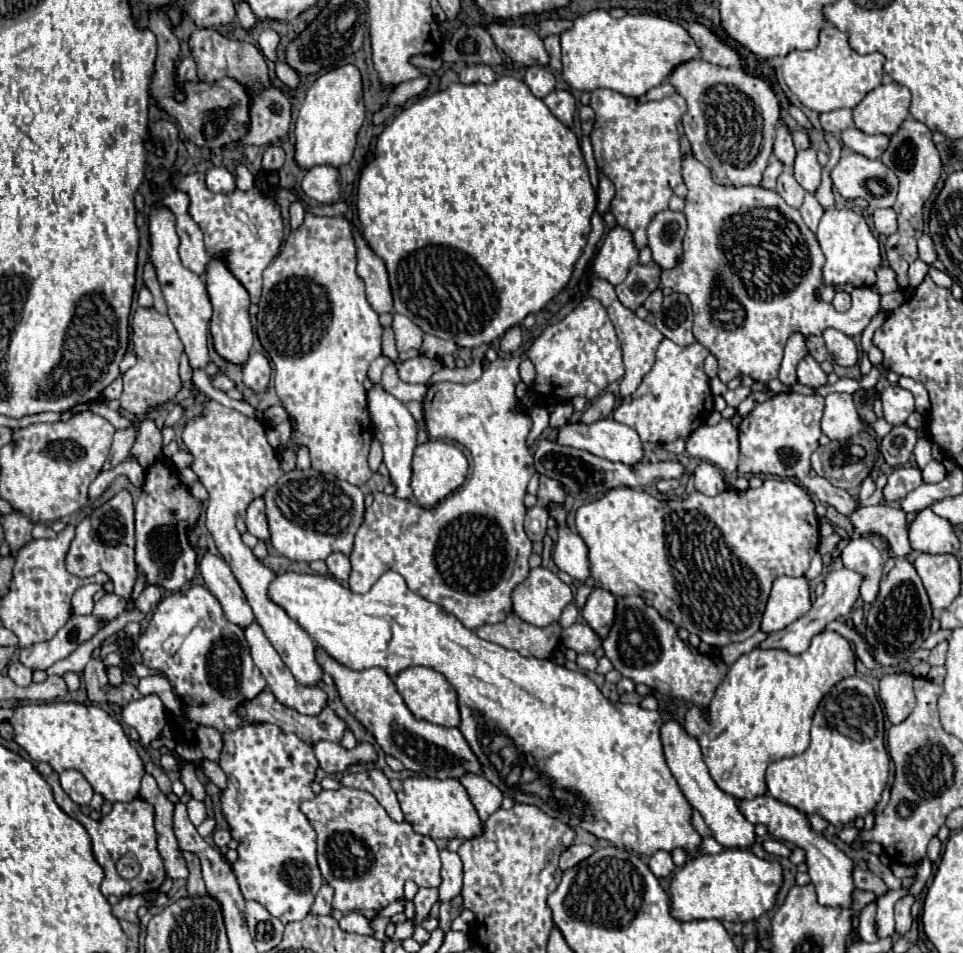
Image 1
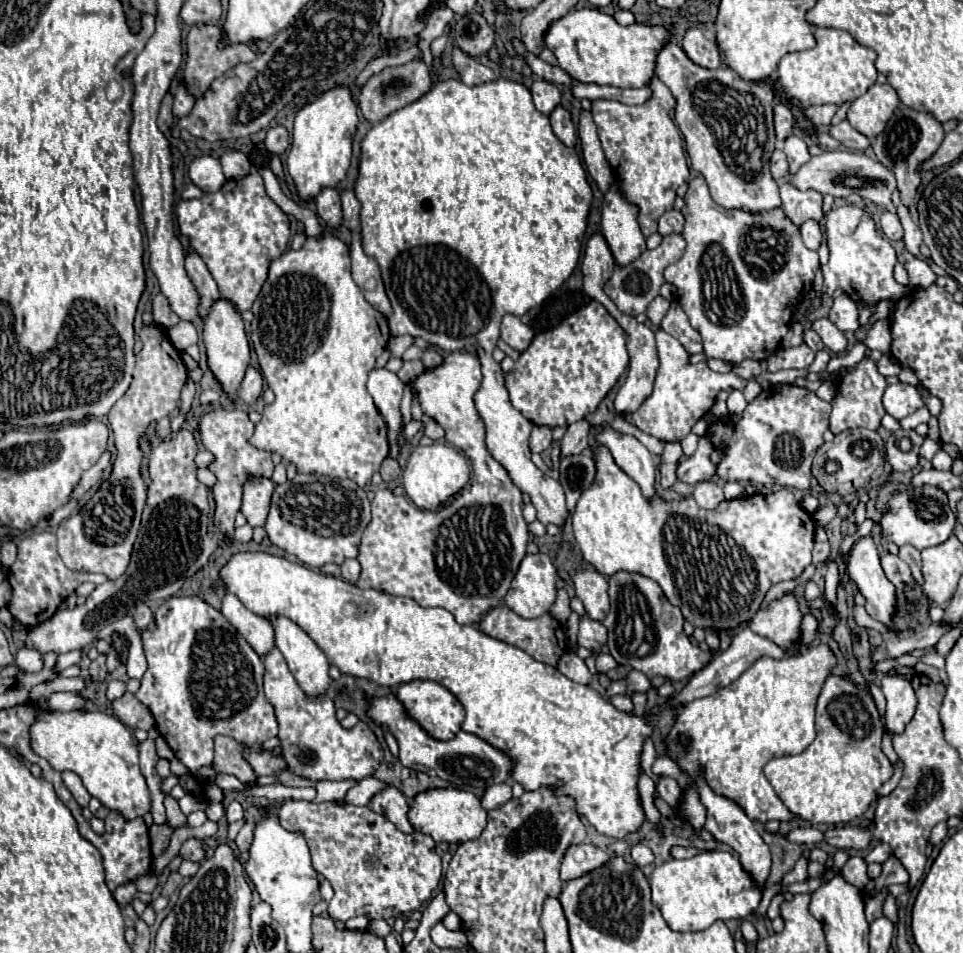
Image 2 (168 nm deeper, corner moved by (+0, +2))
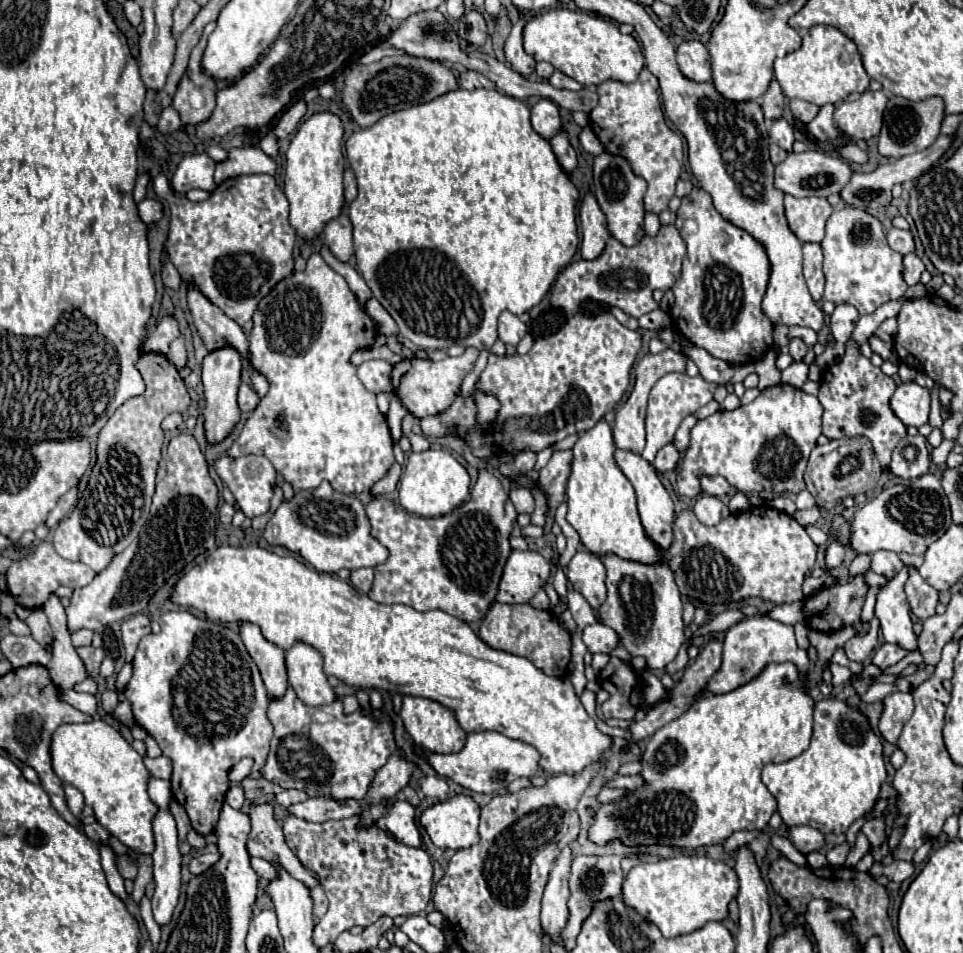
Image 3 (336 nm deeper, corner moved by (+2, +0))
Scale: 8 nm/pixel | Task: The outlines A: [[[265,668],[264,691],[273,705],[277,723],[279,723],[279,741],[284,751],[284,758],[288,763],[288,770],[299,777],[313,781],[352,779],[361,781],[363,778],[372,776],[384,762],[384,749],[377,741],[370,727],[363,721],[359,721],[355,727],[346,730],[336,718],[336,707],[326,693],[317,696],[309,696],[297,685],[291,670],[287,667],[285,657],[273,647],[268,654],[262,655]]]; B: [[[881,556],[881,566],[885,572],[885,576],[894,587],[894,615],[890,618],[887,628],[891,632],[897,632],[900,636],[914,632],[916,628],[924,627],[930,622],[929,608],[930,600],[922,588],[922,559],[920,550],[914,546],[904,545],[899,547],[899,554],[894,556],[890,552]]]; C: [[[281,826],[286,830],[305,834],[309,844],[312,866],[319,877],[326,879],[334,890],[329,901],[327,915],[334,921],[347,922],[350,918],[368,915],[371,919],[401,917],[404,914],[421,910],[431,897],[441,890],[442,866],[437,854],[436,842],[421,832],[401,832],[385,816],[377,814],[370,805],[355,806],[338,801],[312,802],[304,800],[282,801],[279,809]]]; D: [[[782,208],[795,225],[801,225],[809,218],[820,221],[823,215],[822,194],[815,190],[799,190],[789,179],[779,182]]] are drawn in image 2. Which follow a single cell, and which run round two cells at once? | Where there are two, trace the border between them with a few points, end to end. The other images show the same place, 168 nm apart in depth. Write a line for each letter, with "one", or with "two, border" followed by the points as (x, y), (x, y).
A: one
B: two, border (898, 554), (908, 565), (912, 577), (921, 585)
C: one
D: one

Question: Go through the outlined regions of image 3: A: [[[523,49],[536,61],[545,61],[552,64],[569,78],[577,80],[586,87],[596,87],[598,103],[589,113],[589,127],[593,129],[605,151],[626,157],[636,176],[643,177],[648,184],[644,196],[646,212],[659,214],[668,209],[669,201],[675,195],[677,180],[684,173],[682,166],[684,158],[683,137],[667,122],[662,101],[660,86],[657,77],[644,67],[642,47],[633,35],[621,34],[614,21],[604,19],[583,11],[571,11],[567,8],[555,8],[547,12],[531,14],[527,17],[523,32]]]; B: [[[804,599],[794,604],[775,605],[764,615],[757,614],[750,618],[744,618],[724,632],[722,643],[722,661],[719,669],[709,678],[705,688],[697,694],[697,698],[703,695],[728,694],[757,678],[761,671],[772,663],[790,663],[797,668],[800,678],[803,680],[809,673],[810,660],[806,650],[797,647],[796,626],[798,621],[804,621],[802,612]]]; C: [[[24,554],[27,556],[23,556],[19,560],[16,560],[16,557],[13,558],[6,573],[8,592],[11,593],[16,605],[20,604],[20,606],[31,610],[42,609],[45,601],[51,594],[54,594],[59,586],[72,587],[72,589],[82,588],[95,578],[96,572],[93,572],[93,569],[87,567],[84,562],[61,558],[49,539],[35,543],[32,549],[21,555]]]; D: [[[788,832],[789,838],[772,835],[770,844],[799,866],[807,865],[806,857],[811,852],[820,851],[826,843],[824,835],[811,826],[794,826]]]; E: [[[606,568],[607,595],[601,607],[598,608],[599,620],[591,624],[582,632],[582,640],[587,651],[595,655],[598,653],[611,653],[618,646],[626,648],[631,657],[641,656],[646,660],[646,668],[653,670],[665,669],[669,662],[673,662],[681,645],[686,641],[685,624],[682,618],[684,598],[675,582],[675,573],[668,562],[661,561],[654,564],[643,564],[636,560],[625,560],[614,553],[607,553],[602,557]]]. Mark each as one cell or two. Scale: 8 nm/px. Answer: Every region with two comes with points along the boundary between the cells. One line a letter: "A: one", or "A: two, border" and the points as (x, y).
A: two, border (643, 66), (629, 83), (619, 79), (604, 79), (595, 86)
B: two, border (763, 615), (777, 621), (794, 624)
C: one
D: two, border (788, 838), (790, 843), (805, 857)
E: two, border (598, 620), (608, 625), (617, 634), (620, 645)

